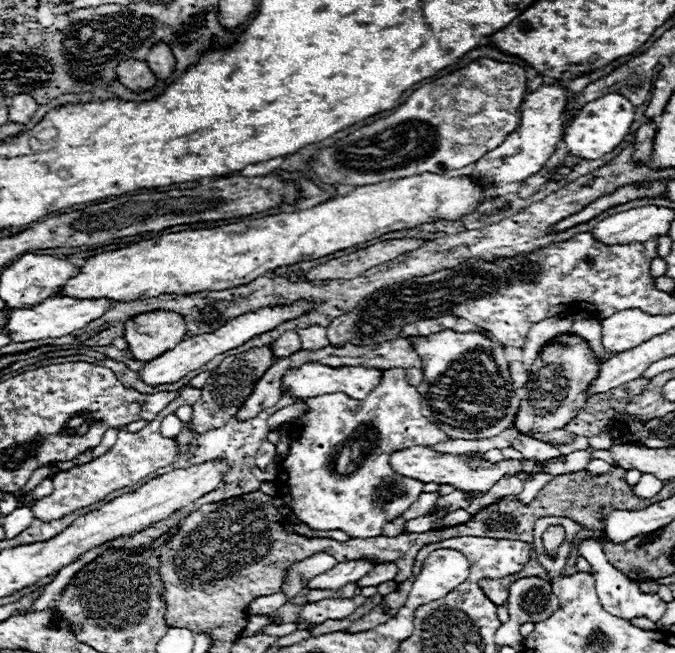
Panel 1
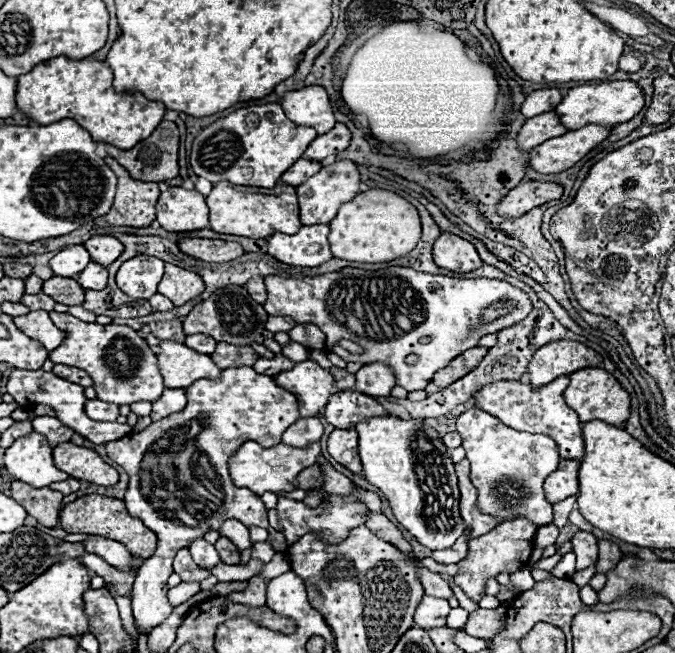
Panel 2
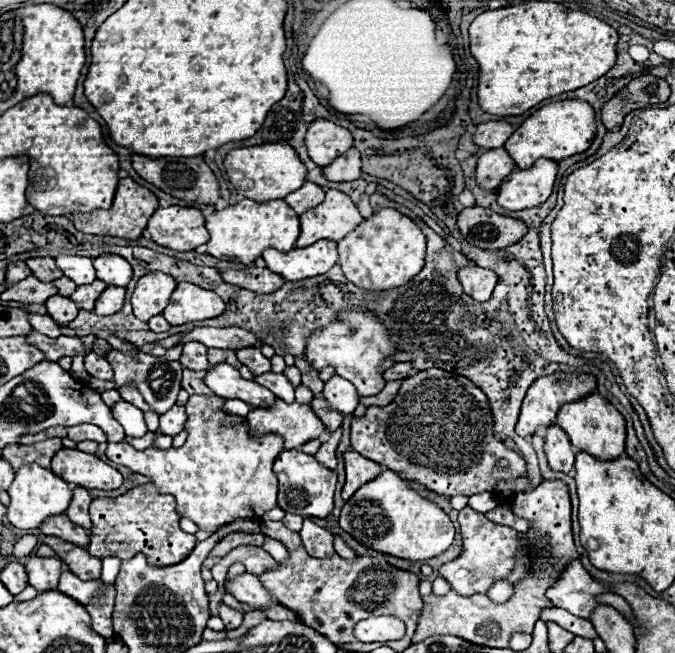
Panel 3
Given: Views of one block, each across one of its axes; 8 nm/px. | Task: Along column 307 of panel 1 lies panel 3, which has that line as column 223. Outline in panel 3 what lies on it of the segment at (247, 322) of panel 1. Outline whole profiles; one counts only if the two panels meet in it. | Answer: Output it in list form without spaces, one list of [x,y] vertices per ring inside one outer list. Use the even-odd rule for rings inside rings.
[[[180,282],[170,298],[168,308],[162,312],[162,316],[172,326],[180,326],[186,322],[216,318],[224,312],[224,308],[226,304],[216,292],[204,290],[190,282]]]

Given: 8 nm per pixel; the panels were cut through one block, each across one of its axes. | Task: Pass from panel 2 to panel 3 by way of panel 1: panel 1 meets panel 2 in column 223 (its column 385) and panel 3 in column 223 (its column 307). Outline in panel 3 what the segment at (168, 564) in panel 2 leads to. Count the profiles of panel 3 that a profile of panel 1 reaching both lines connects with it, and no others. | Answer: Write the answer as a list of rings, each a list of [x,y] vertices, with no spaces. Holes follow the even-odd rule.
[[[190,396],[186,404],[188,440],[180,448],[134,450],[124,440],[108,442],[106,448],[106,456],[112,462],[148,476],[162,494],[176,498],[180,516],[188,516],[200,530],[210,532],[238,518],[258,520],[266,510],[276,508],[278,480],[272,470],[272,460],[284,450],[280,436],[252,440],[246,420],[224,414],[222,406],[224,400],[218,396]]]

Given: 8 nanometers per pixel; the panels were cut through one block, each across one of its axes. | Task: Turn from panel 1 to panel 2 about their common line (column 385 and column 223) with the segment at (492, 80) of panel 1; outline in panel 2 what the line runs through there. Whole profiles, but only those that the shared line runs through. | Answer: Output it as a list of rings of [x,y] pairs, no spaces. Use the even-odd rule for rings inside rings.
[[[280,104],[250,106],[228,114],[206,126],[192,142],[190,166],[196,176],[218,184],[228,180],[240,186],[274,188],[282,174],[302,158],[308,144],[316,138],[314,128],[292,124]]]

